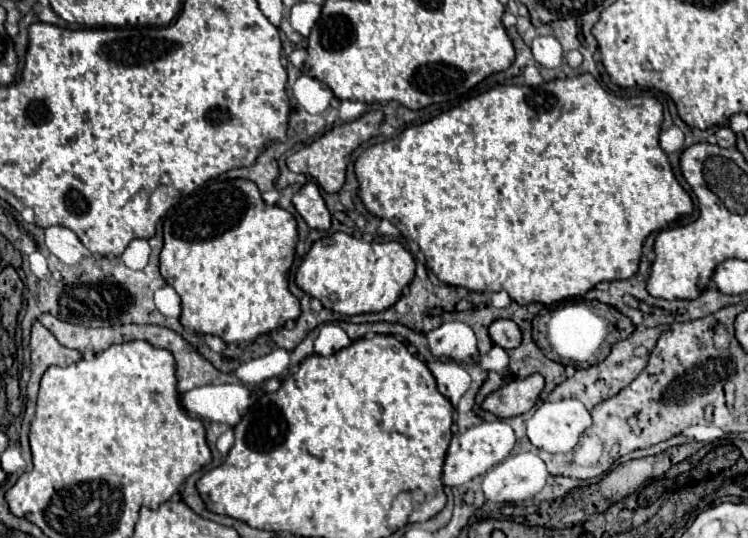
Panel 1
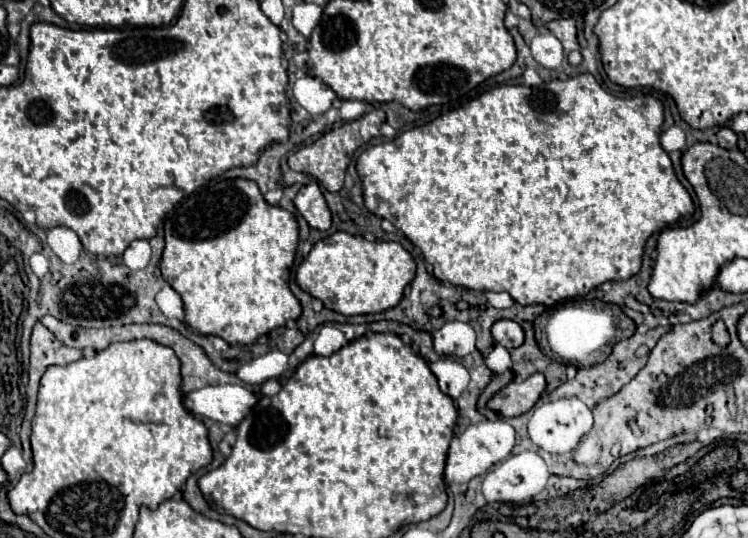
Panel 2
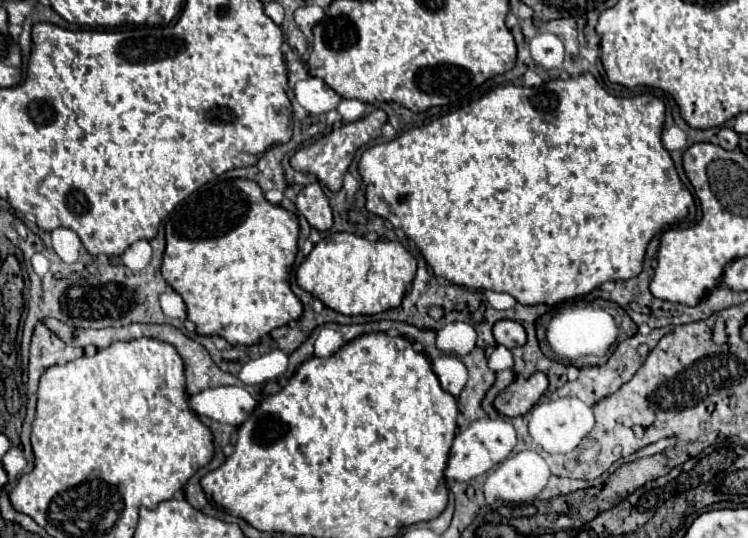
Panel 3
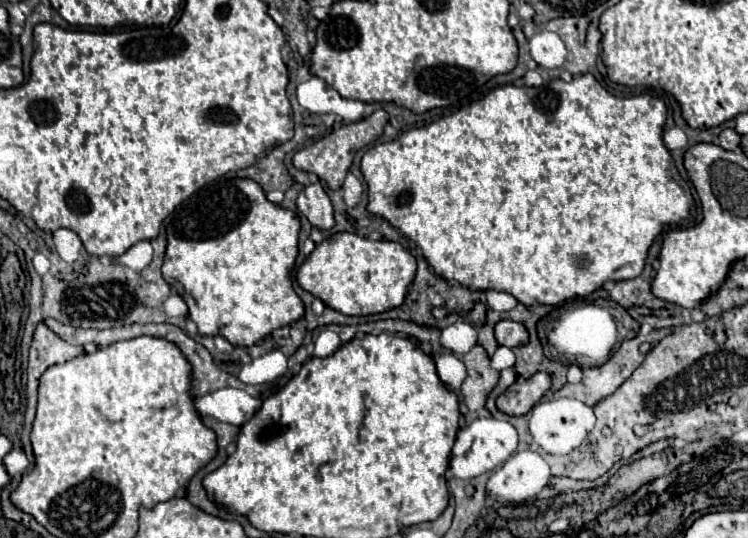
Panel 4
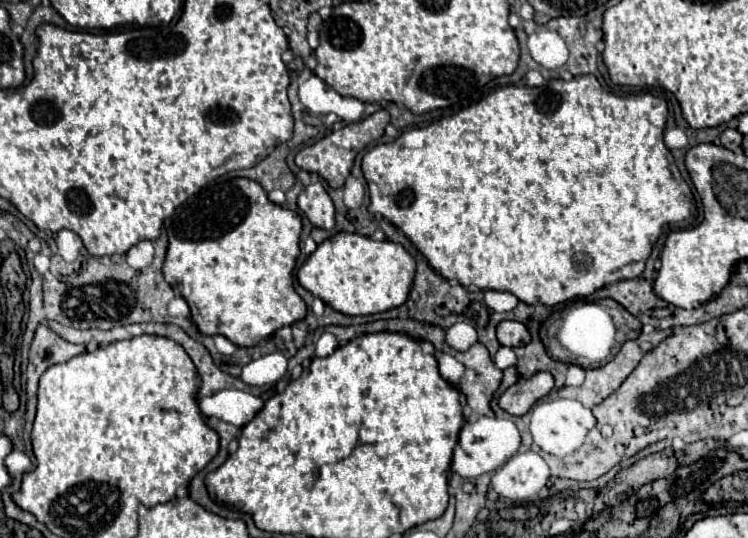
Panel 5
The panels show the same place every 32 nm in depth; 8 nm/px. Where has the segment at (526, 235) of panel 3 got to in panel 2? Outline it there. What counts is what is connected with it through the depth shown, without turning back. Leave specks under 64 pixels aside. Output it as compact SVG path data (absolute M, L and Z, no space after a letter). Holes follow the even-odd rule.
M580 74L580 76L574 76L574 78L566 78L566 80L550 80L550 82L544 82L536 88L528 88L528 86L514 86L514 84L506 84L506 86L496 86L488 92L484 92L482 96L470 100L468 104L464 104L462 108L446 114L446 116L438 116L436 120L432 120L430 124L426 126L420 126L420 128L412 128L412 130L406 130L402 132L400 136L396 136L394 140L390 142L382 142L382 144L376 144L376 146L370 146L366 148L360 158L358 158L358 164L356 164L356 170L360 174L360 180L362 180L362 188L364 188L364 204L366 208L384 218L384 220L390 220L398 230L402 230L406 234L408 240L414 240L414 244L422 250L426 262L432 266L432 272L438 280L446 280L450 284L456 284L456 286L462 286L462 288L468 288L468 290L492 290L492 292L508 292L518 304L546 304L546 306L554 306L562 300L568 300L568 298L574 298L574 296L584 296L588 294L590 290L594 290L596 286L600 286L602 282L606 280L628 280L632 278L636 272L640 272L640 266L642 266L642 254L644 254L644 246L648 242L648 238L654 234L654 232L662 232L664 228L668 228L670 224L674 224L680 216L686 216L690 214L690 208L694 208L694 202L692 202L692 196L688 194L688 190L680 184L680 180L676 178L676 172L674 172L674 166L672 166L672 160L670 156L666 154L666 150L662 148L660 144L660 128L662 128L662 122L664 122L664 106L658 98L650 96L650 94L642 94L642 96L634 96L634 98L616 98L612 94L608 94L592 74Z

